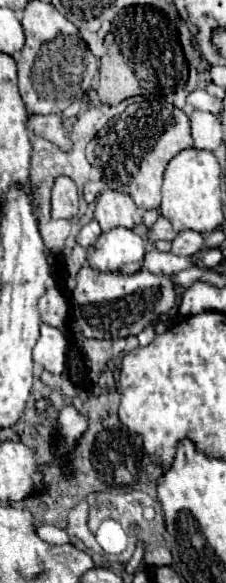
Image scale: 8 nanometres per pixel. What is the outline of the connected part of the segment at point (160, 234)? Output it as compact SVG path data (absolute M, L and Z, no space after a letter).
M159 216L153 230L149 230L149 238L155 242L155 240L173 240L177 236L175 228L171 226L171 222L165 218L165 216Z

